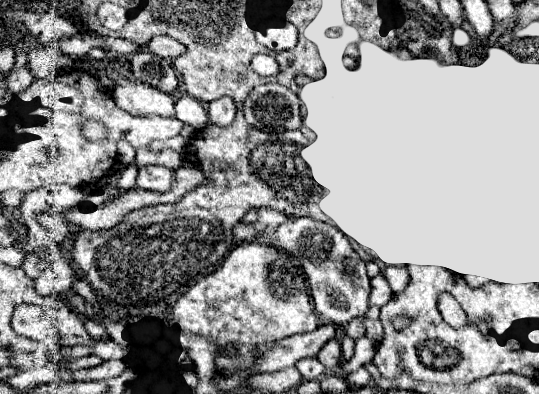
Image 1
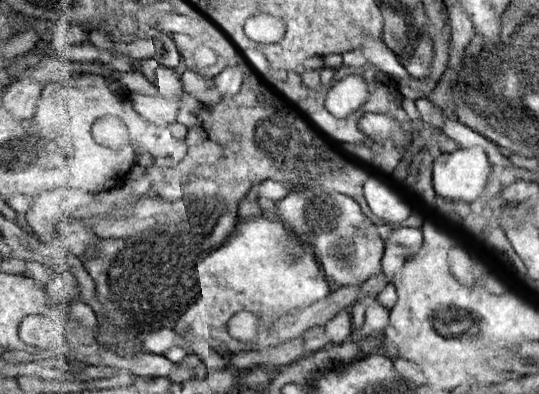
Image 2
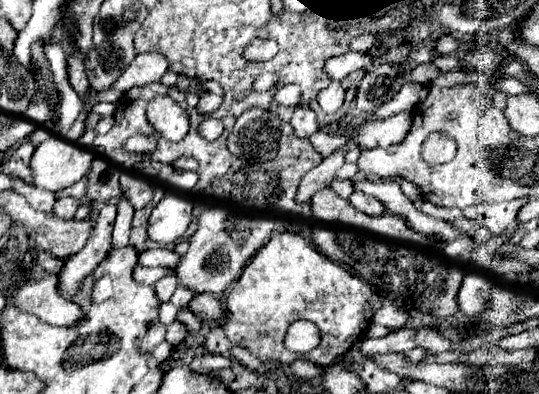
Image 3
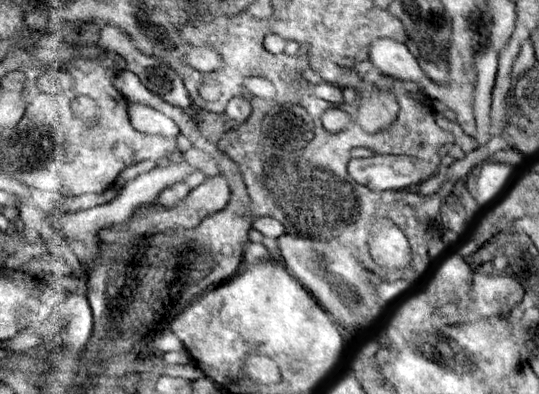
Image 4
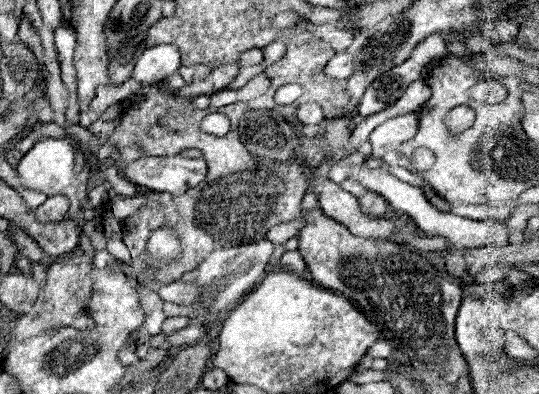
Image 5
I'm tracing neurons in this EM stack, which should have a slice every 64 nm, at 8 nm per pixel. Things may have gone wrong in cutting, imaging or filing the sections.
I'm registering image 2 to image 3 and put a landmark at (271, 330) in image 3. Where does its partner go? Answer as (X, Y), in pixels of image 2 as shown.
(281, 321)

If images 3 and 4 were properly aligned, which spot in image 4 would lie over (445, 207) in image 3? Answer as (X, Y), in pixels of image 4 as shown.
(92, 193)

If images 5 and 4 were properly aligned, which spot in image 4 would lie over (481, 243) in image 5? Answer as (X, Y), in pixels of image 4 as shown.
(66, 236)

